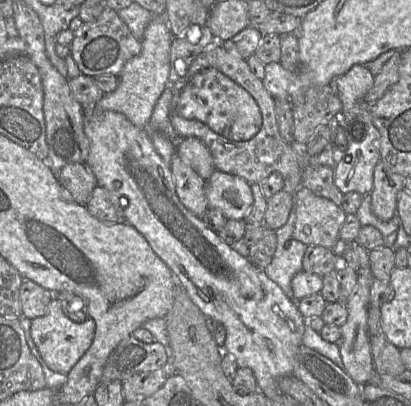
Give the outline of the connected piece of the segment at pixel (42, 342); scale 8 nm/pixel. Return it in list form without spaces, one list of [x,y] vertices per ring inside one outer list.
[[[51,299],[47,312],[31,320],[30,335],[47,366],[62,374],[68,374],[89,349],[95,334],[95,322],[87,317],[83,322],[71,320],[63,311],[58,299]]]

